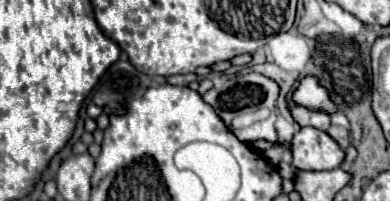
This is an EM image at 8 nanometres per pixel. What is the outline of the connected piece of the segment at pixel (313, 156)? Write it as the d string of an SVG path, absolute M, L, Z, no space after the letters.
M303 127L291 139L291 161L299 171L331 171L343 161L343 149L315 127Z

